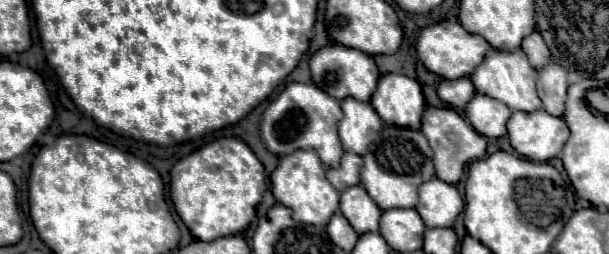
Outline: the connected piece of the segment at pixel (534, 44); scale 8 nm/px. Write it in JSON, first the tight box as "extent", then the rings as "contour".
{"extent":[522,32,550,70],"contour":[[[532,32],[530,36],[526,36],[522,40],[522,50],[526,52],[530,64],[536,70],[540,70],[544,64],[550,62],[550,50],[548,50],[548,46],[544,44],[544,40],[542,40],[542,36],[538,32]]]}

